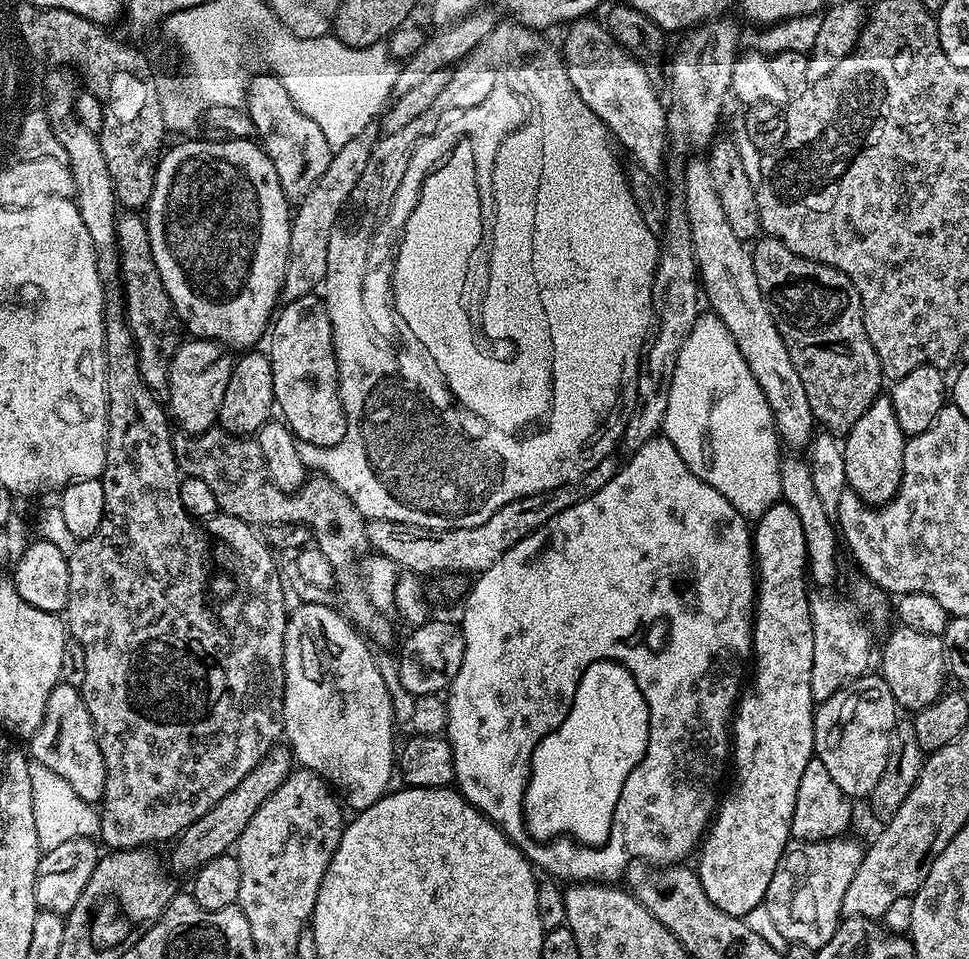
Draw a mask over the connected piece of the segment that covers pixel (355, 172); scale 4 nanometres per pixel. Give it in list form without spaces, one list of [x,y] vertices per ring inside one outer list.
[[[373,121],[366,126],[355,138],[350,138],[345,146],[333,151],[326,173],[312,187],[310,194],[292,212],[292,225],[290,226],[290,254],[288,255],[288,269],[284,275],[285,301],[297,300],[303,296],[311,296],[323,285],[326,278],[326,254],[330,238],[337,227],[336,219],[340,210],[349,202],[350,197],[364,173],[368,160],[380,139],[381,125]]]

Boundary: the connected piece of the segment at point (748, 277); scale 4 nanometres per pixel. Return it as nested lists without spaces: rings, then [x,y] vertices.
[[[707,159],[692,160],[684,168],[684,213],[690,218],[690,238],[696,255],[696,271],[698,283],[702,289],[703,299],[713,313],[730,330],[742,358],[746,358],[746,366],[750,366],[750,374],[762,386],[762,394],[766,394],[766,402],[772,411],[776,434],[781,445],[788,450],[807,449],[811,445],[814,431],[817,429],[816,419],[810,410],[810,398],[806,398],[806,386],[802,386],[802,378],[798,378],[798,370],[794,370],[794,362],[790,362],[790,350],[786,350],[786,342],[782,342],[782,334],[778,334],[778,326],[774,326],[774,318],[764,301],[762,290],[758,286],[758,274],[754,274],[752,253],[734,234],[730,222],[726,222],[726,214],[722,211],[722,201],[714,194],[714,182],[710,179],[710,166]]]

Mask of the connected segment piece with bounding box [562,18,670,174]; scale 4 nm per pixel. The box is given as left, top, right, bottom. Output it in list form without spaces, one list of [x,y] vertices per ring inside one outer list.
[[[581,18],[567,25],[562,59],[564,69],[582,102],[594,110],[597,118],[607,126],[611,139],[628,148],[635,167],[653,174],[664,168],[664,155],[670,148],[670,124],[664,104],[648,77],[649,69],[635,60],[608,33],[607,27],[596,18]]]

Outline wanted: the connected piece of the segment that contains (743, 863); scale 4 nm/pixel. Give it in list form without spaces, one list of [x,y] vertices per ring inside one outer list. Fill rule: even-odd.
[[[777,502],[770,506],[760,515],[760,519],[755,521],[754,535],[752,537],[752,551],[754,553],[754,567],[756,570],[756,603],[754,605],[754,623],[752,625],[752,656],[754,664],[756,660],[756,673],[752,676],[752,685],[747,685],[746,691],[741,695],[735,709],[730,725],[730,756],[736,760],[736,792],[732,792],[728,797],[719,801],[718,807],[709,823],[707,833],[698,849],[700,864],[698,871],[702,890],[706,890],[706,898],[718,906],[718,910],[726,910],[726,914],[747,917],[750,910],[761,907],[766,894],[766,886],[770,886],[770,878],[774,878],[774,870],[778,870],[778,862],[782,858],[785,848],[790,843],[792,836],[792,819],[794,818],[794,802],[798,798],[798,782],[802,782],[802,773],[806,771],[806,766],[814,758],[814,701],[810,694],[810,670],[814,666],[814,630],[812,629],[812,605],[810,603],[810,569],[808,567],[808,551],[806,550],[806,534],[802,534],[802,522],[798,519],[798,514],[791,506],[783,502]]]

